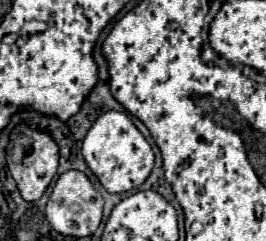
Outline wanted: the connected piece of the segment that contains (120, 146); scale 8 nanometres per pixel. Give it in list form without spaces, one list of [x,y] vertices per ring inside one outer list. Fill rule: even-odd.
[[[104,112],[82,142],[82,156],[94,176],[110,194],[124,194],[144,184],[154,166],[154,152],[134,122],[124,112]]]

